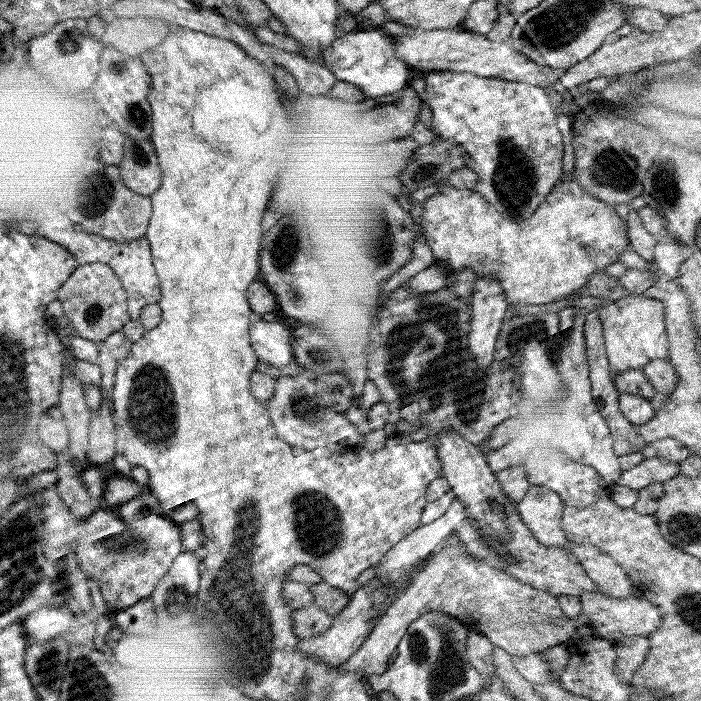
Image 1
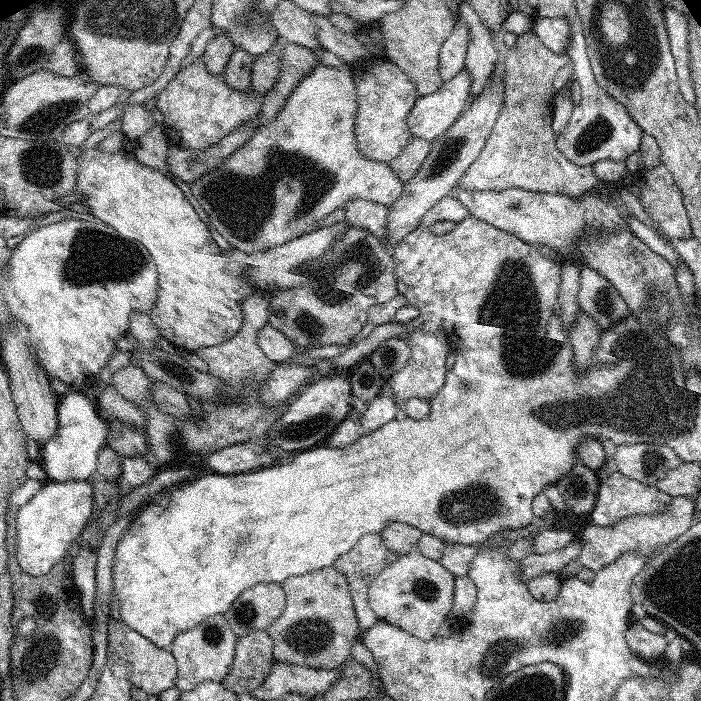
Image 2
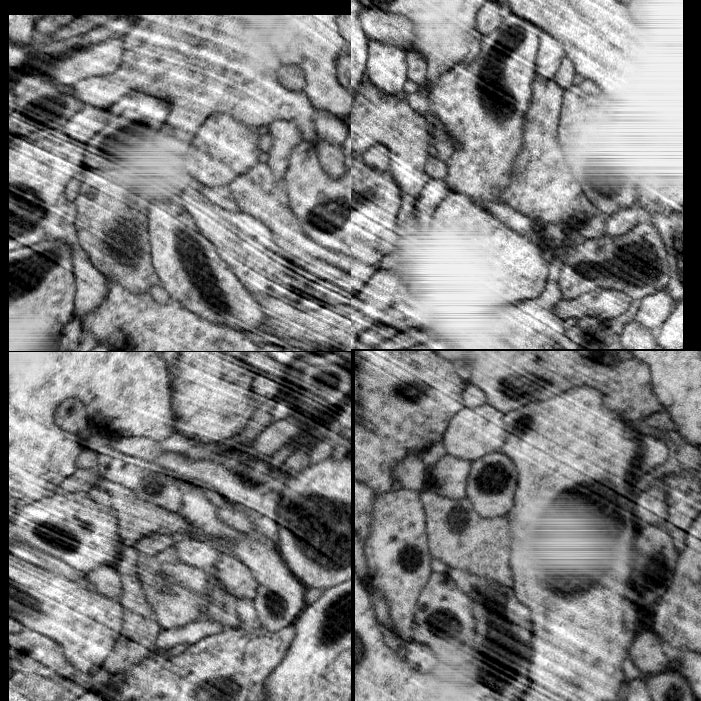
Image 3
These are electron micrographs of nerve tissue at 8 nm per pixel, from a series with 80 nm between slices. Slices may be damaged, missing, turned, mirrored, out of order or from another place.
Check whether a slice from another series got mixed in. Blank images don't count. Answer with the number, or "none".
none

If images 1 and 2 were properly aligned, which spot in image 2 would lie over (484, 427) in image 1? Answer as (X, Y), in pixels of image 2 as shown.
(357, 228)

